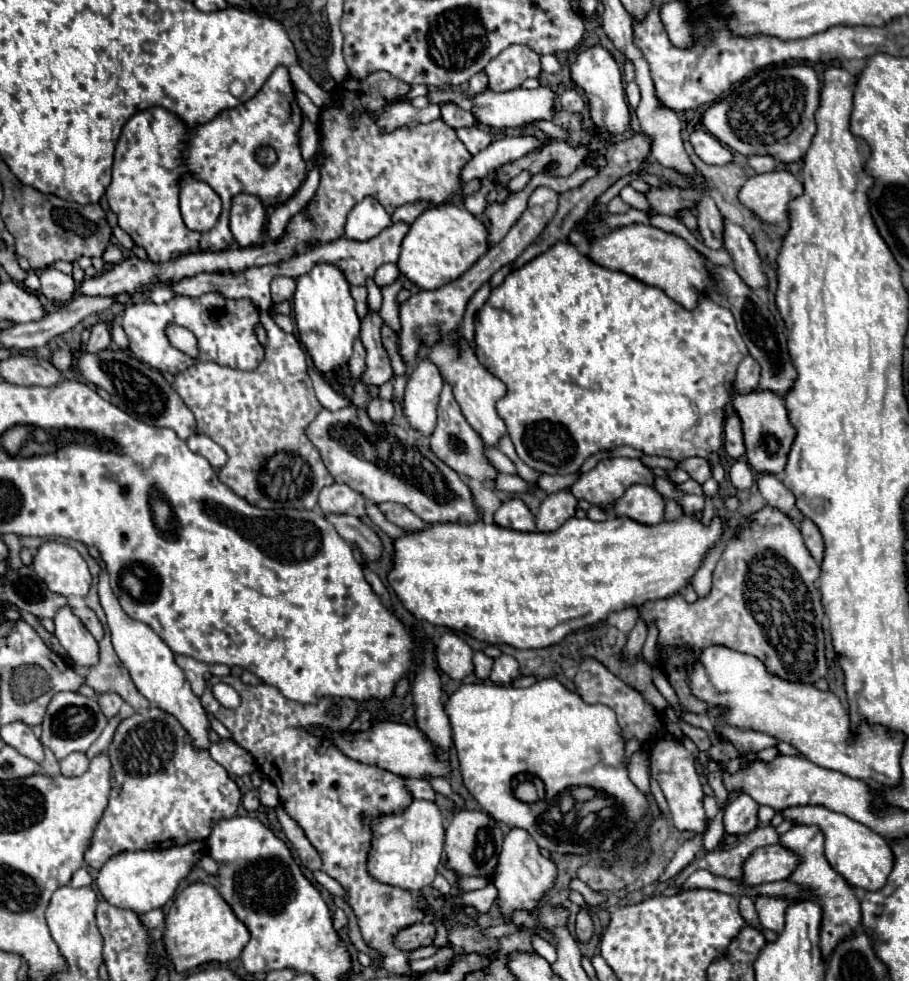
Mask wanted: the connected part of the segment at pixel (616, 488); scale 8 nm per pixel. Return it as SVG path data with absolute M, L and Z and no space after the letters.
M606 458L600 460L590 472L582 474L570 488L578 500L588 500L602 510L610 510L610 504L634 484L654 486L654 472L638 458Z

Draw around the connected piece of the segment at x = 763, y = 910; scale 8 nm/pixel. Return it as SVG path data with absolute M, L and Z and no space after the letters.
M758 896L754 900L756 904L756 912L760 918L760 924L768 930L774 930L776 934L784 932L784 916L786 916L786 908L796 904L800 900L796 898L774 898L774 896Z

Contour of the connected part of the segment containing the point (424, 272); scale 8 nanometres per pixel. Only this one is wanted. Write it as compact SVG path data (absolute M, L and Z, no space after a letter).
M444 202L424 210L414 220L408 234L404 236L400 260L396 266L420 290L436 290L470 270L472 264L488 252L488 246L486 224L466 208Z

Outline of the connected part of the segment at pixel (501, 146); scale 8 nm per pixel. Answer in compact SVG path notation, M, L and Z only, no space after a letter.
M506 136L502 140L494 140L486 150L476 154L460 172L460 184L466 184L476 178L484 178L490 172L496 172L500 166L514 162L528 152L534 152L542 146L540 140L532 136Z

